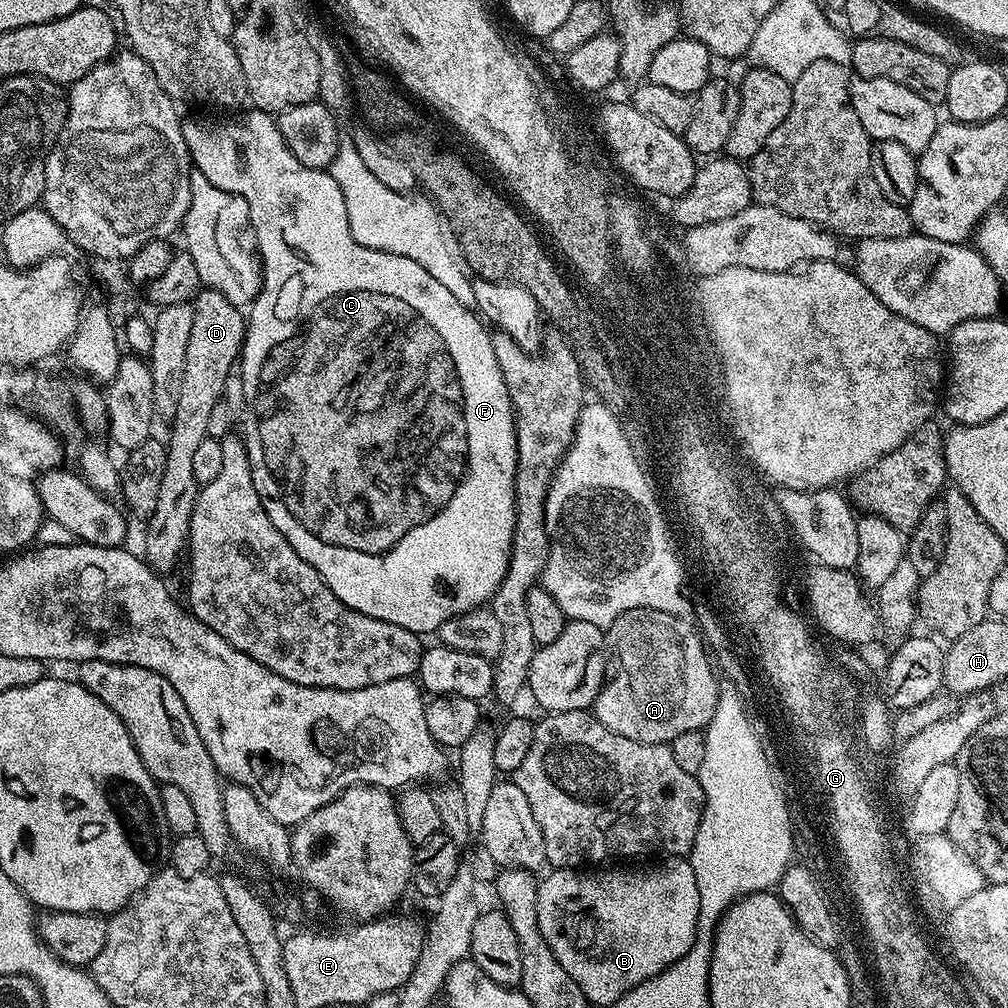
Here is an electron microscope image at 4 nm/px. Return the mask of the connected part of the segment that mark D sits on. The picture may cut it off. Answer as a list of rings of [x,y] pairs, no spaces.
[[[207,290],[201,291],[199,295],[195,297],[194,300],[194,311],[192,314],[192,329],[190,330],[190,342],[188,343],[188,349],[186,350],[186,362],[184,363],[182,369],[182,375],[178,381],[178,387],[180,387],[180,393],[176,396],[176,413],[172,416],[172,429],[168,432],[168,440],[166,439],[166,447],[168,453],[166,454],[166,471],[162,474],[162,487],[158,490],[158,506],[156,507],[156,513],[146,521],[146,527],[148,528],[144,532],[144,552],[142,551],[143,559],[146,561],[149,568],[157,574],[165,574],[176,564],[176,558],[179,556],[180,551],[183,553],[186,548],[186,541],[188,539],[188,527],[192,521],[192,508],[196,505],[196,498],[200,494],[202,487],[201,481],[196,481],[196,455],[200,452],[200,447],[203,446],[204,440],[209,439],[208,434],[208,423],[210,422],[210,413],[214,410],[216,404],[221,403],[222,396],[220,396],[220,391],[224,388],[224,383],[228,380],[228,375],[231,374],[232,368],[234,372],[234,365],[237,363],[238,357],[241,355],[242,349],[244,347],[244,338],[246,335],[246,316],[237,305],[233,304],[223,292],[219,290],[211,290],[212,292],[207,292]]]

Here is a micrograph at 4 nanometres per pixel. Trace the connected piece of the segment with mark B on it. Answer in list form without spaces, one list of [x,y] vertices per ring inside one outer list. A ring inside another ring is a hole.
[[[670,856],[661,859],[661,864],[652,864],[649,868],[644,868],[641,872],[584,872],[588,870],[573,870],[571,868],[558,868],[549,871],[549,876],[539,881],[538,890],[538,930],[542,930],[542,938],[554,950],[554,958],[562,962],[562,968],[582,990],[582,994],[587,996],[593,1005],[600,1004],[606,1006],[618,998],[622,998],[634,986],[654,978],[659,972],[665,972],[682,954],[690,950],[696,941],[696,927],[700,919],[698,918],[698,882],[694,882],[694,870],[691,859],[683,856]]]

